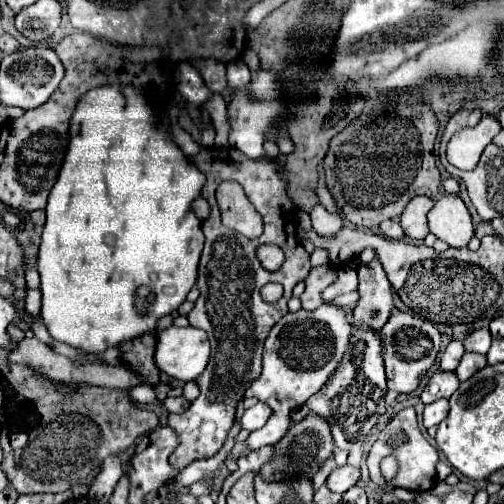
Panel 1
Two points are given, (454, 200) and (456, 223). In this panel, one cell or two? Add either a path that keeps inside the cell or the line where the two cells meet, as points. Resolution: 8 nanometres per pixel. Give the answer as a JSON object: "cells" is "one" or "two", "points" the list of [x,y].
{"cells":"one","points":[[455,212]]}

